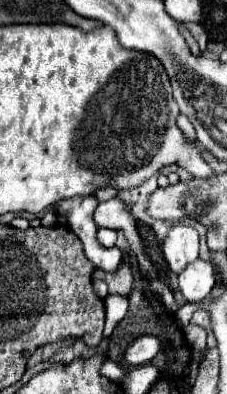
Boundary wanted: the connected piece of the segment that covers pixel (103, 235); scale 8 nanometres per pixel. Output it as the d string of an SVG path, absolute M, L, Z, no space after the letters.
M98 228L98 244L104 244L104 246L114 246L116 244L116 230L110 230L110 228Z

